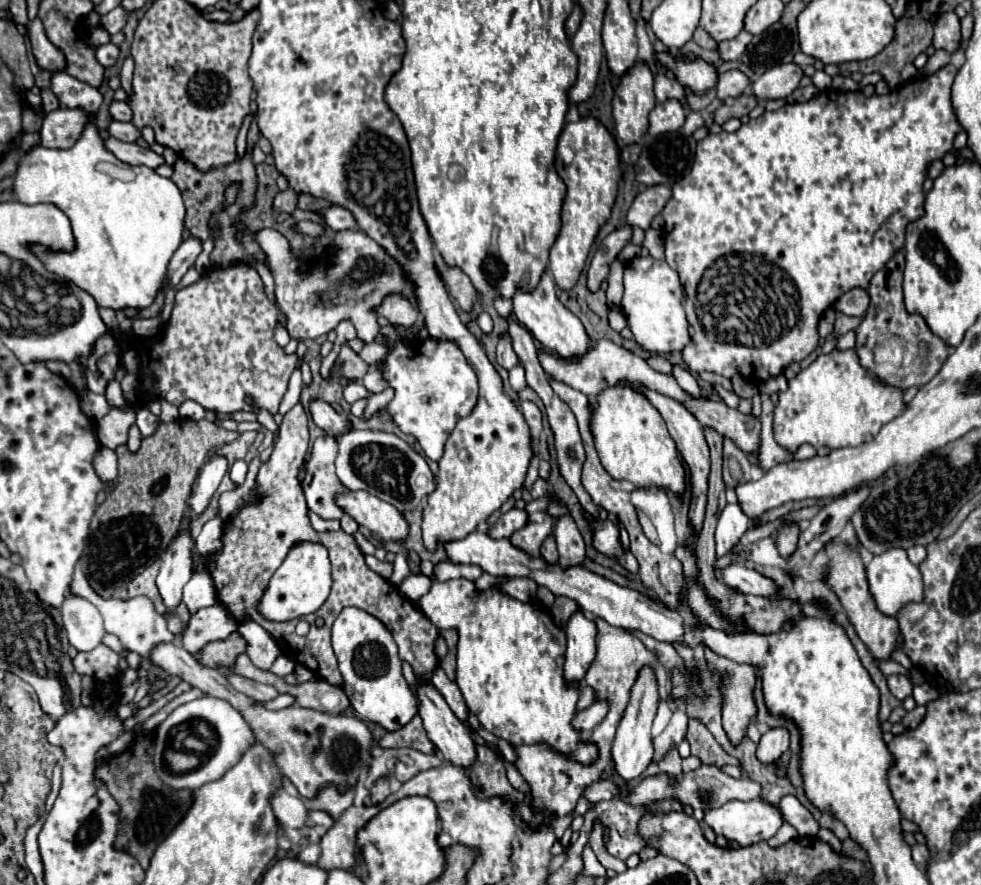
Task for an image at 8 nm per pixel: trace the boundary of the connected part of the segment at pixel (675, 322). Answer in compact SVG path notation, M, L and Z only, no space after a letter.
M637 256L625 266L625 292L621 300L621 312L627 318L627 326L633 332L633 340L653 356L667 352L681 352L689 342L689 324L683 310L683 288L679 274L667 266L665 260L651 256Z

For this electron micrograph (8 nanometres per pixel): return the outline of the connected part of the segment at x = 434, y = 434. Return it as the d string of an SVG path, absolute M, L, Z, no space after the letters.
M425 338L409 344L395 344L381 362L383 378L395 390L393 400L385 406L385 414L399 426L403 434L411 434L423 448L425 456L439 460L443 444L455 424L471 414L477 402L477 374L455 342Z

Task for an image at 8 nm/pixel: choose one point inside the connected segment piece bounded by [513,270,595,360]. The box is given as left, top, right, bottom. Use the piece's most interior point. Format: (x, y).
(559, 330)

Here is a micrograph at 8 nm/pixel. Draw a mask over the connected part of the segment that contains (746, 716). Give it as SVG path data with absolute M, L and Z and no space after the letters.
M703 648L707 664L711 670L721 674L723 680L723 728L731 742L741 742L749 722L755 718L757 708L753 702L753 684L755 668L753 666L735 666L731 660L711 654Z

